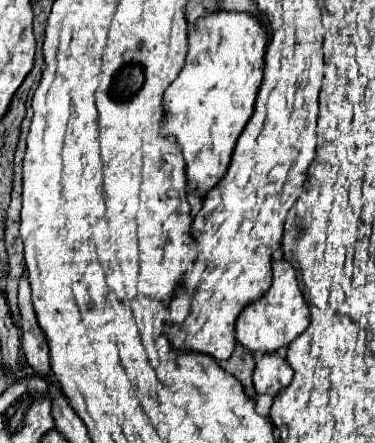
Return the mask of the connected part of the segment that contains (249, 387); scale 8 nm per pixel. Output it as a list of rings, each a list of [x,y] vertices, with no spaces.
[[[236,344],[232,356],[230,356],[228,360],[222,360],[220,366],[222,366],[226,372],[234,374],[234,376],[242,382],[242,386],[244,386],[244,390],[246,390],[246,394],[248,394],[250,398],[256,398],[256,390],[254,390],[254,384],[252,384],[252,374],[254,374],[254,368],[256,368],[256,358],[254,358],[254,354],[242,350],[242,346]]]

